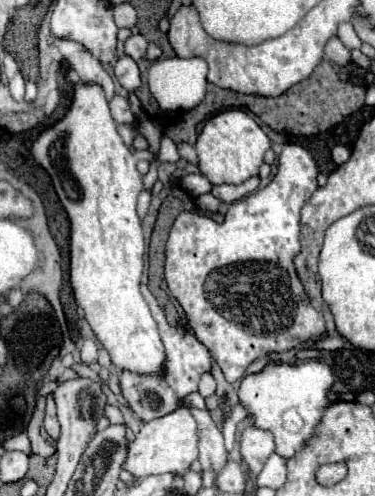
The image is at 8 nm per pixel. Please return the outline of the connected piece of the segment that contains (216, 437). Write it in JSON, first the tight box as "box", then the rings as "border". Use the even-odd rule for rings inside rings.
{"box":[188,405,228,473],"border":[[[192,405],[188,407],[194,409],[194,419],[198,421],[198,461],[202,463],[202,467],[210,467],[218,473],[228,461],[222,431],[208,411],[200,411]]]}

